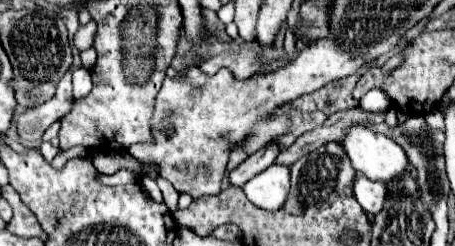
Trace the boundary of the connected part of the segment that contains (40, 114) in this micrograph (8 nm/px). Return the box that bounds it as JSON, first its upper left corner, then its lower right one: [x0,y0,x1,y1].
[16,72,74,142]

